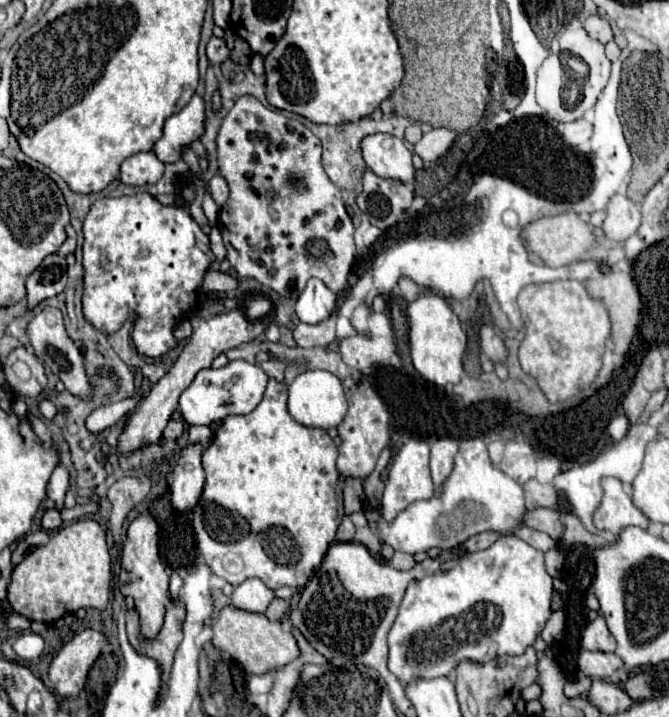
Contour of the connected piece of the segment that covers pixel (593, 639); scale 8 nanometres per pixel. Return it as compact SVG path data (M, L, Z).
M601 615L589 622L581 634L581 647L589 651L615 651L615 645L615 637Z

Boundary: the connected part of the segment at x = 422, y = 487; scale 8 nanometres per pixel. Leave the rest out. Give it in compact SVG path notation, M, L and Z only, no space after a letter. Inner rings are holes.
M409 437L409 441L401 445L401 449L397 451L393 465L389 469L389 479L381 501L381 515L385 519L395 519L409 503L429 499L429 495L433 495L433 481L429 473L429 445L423 439Z

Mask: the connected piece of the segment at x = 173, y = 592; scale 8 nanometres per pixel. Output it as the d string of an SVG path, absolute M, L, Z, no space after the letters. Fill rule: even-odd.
M174 570L170 576L169 592L171 599L180 599L180 593L183 588L183 581L179 573Z

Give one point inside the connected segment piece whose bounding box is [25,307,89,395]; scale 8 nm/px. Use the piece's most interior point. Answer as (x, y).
(46, 331)

